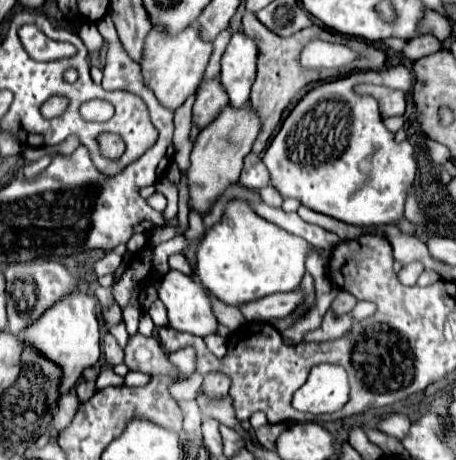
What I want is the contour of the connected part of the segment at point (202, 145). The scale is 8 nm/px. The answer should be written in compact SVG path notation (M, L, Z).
M246 101L242 107L226 105L218 113L218 117L200 131L190 157L192 167L188 171L188 183L190 183L190 205L194 205L202 215L214 205L214 201L222 195L222 191L228 185L238 183L244 157L252 151L260 127L262 121L258 111L252 107L250 101Z

